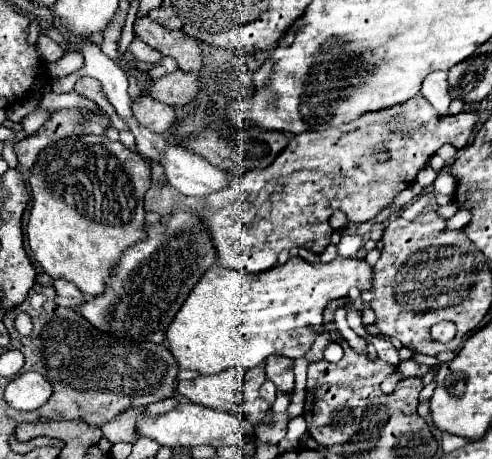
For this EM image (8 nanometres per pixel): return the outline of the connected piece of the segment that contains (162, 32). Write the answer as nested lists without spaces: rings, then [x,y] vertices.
[[[148,16],[138,18],[134,22],[134,32],[154,50],[164,56],[172,56],[178,62],[178,68],[184,72],[198,72],[200,70],[200,42],[188,38],[182,30],[166,30],[160,24],[152,24]]]

